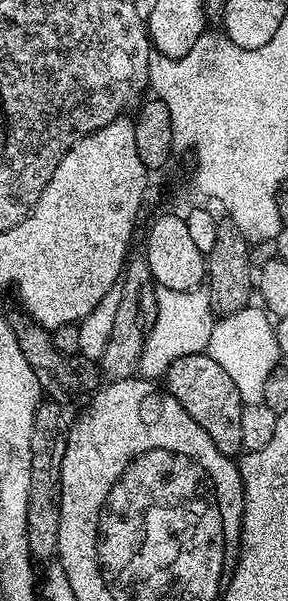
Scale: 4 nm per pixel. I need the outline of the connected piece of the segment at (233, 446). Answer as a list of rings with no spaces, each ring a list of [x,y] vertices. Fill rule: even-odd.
[[[207,353],[178,357],[174,365],[168,367],[166,382],[168,382],[167,394],[178,400],[182,409],[186,409],[186,413],[190,413],[190,417],[198,421],[202,429],[206,429],[210,441],[218,445],[218,453],[236,457],[244,451],[242,409],[245,402],[238,385],[234,385],[230,373],[226,373],[226,369],[218,365],[218,361],[214,361]]]

